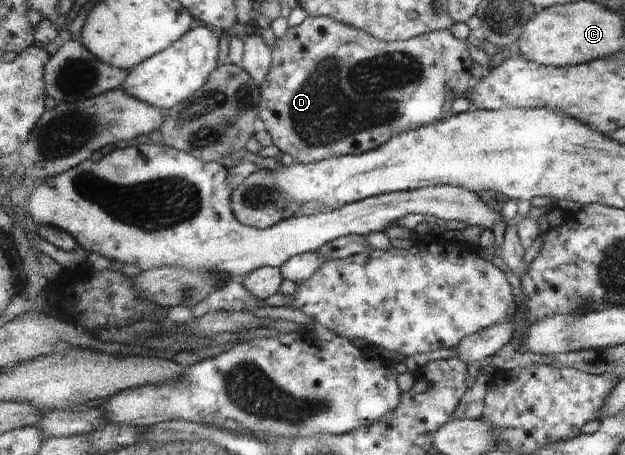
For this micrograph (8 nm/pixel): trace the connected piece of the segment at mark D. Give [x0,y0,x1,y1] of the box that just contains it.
[259,16,474,164]

